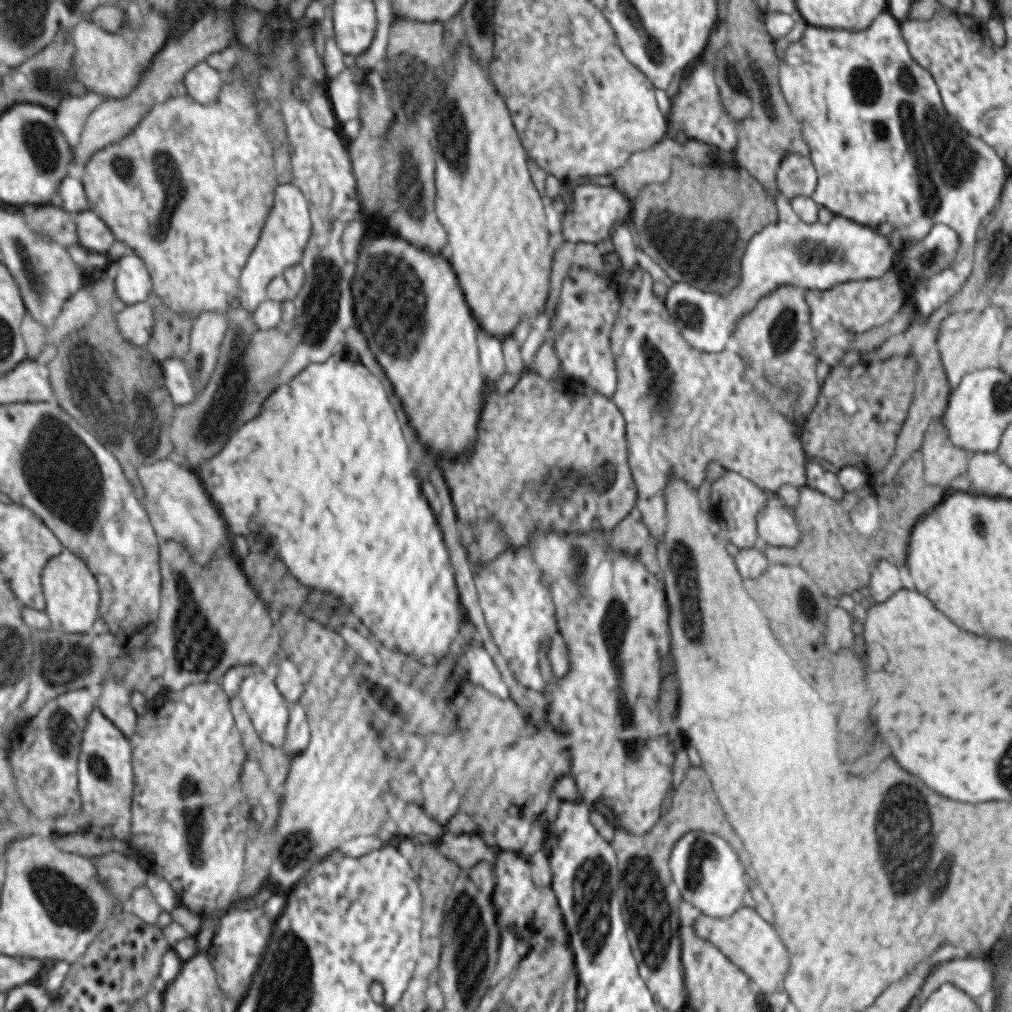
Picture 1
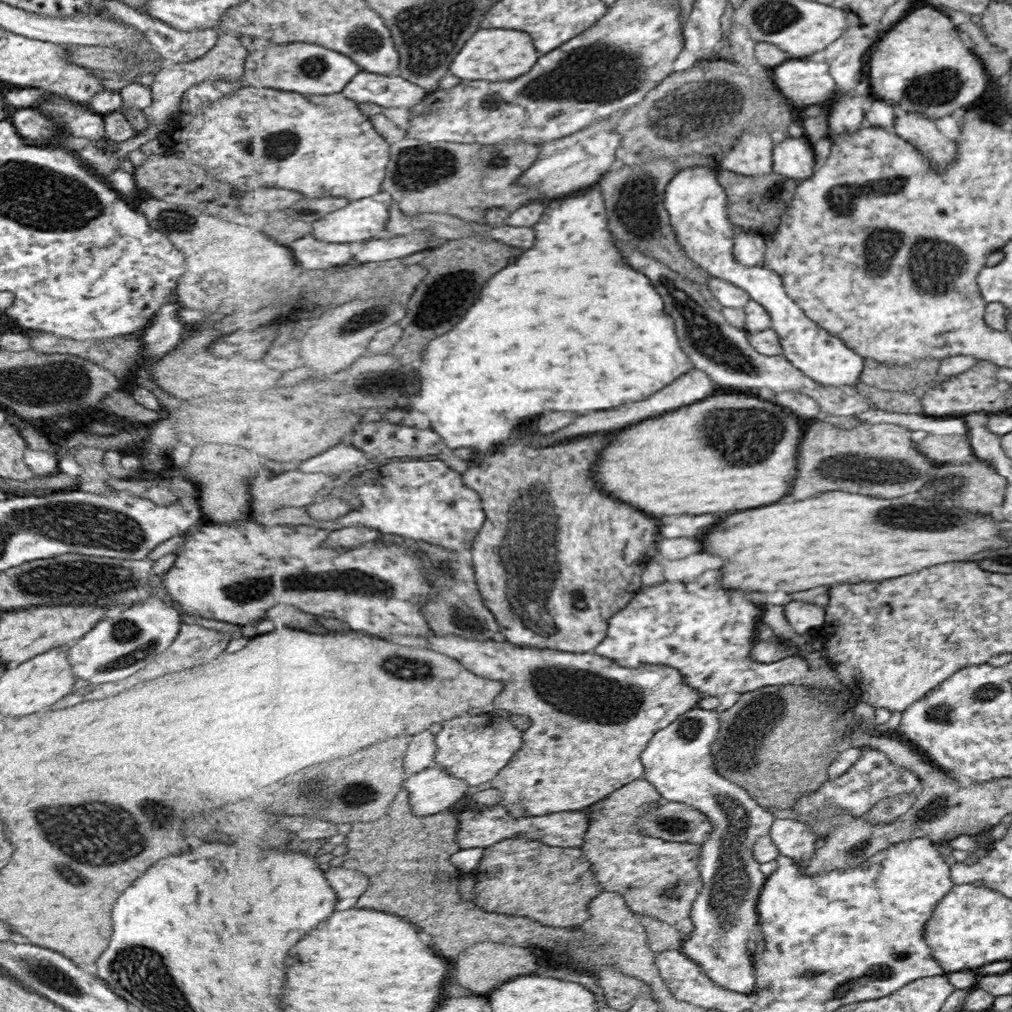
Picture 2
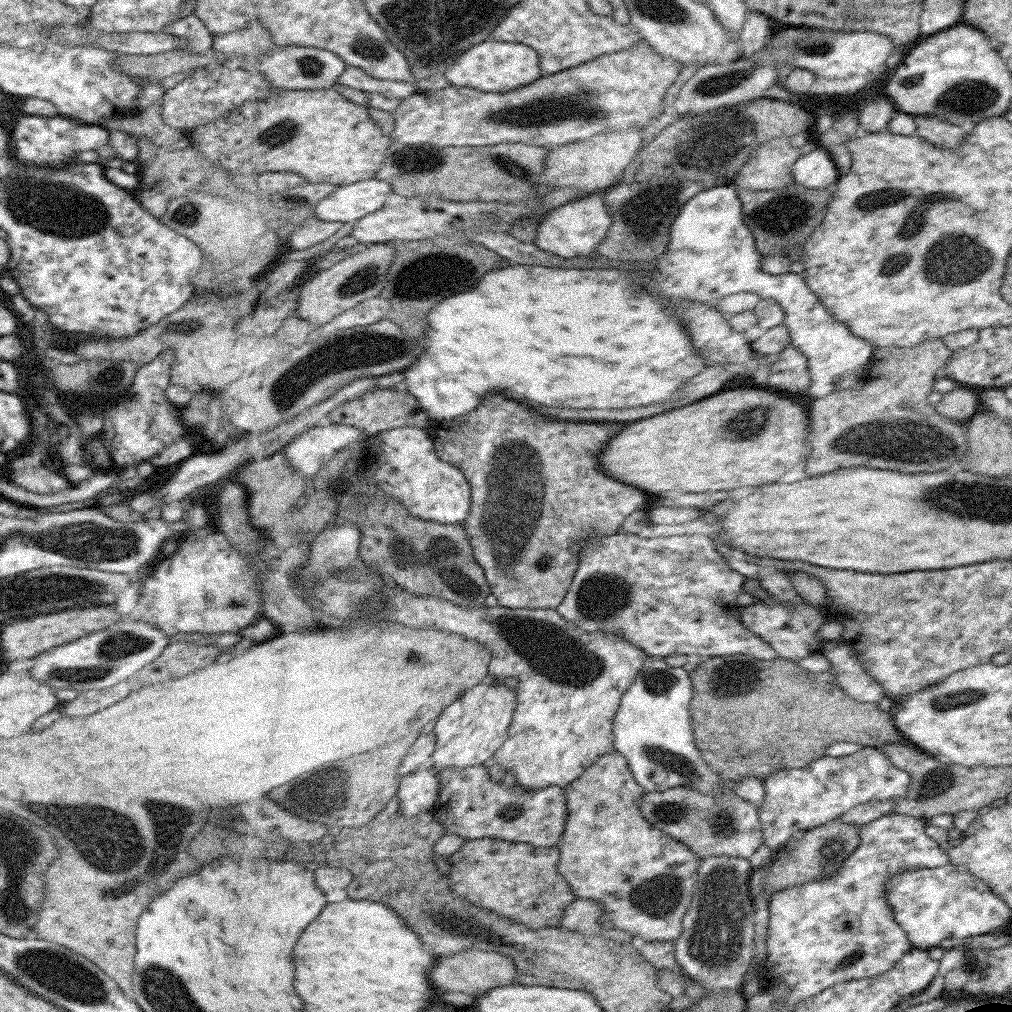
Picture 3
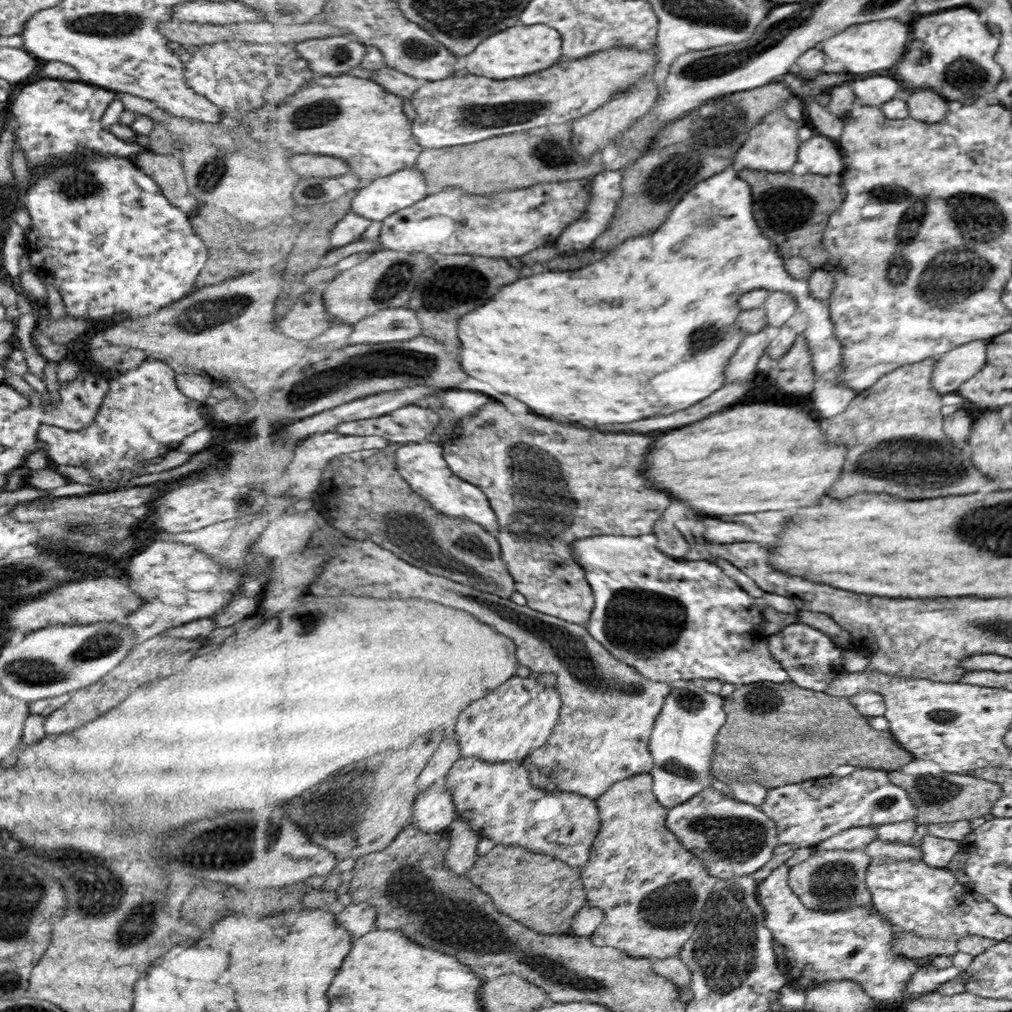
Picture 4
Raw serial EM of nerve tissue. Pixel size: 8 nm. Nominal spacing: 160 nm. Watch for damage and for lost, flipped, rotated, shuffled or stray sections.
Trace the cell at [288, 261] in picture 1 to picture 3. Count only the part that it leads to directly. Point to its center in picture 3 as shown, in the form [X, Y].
[589, 343]

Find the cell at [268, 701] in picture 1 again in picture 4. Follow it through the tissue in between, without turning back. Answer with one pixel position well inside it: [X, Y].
[399, 192]

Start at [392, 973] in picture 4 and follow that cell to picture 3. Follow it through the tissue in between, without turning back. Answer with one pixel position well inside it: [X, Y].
[358, 973]

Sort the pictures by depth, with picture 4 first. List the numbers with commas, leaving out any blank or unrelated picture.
4, 3, 2, 1

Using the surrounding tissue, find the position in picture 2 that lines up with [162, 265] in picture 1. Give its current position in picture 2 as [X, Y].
[798, 204]

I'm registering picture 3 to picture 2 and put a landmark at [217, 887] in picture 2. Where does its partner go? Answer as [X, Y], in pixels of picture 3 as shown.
[225, 887]

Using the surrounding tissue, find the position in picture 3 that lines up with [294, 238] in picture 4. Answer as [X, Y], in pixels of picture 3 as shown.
[275, 241]

